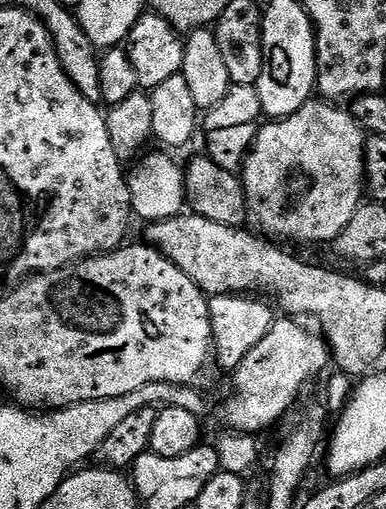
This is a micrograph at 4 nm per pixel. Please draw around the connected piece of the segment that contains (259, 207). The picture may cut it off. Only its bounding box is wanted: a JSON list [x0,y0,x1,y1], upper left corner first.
[241,100,365,243]

